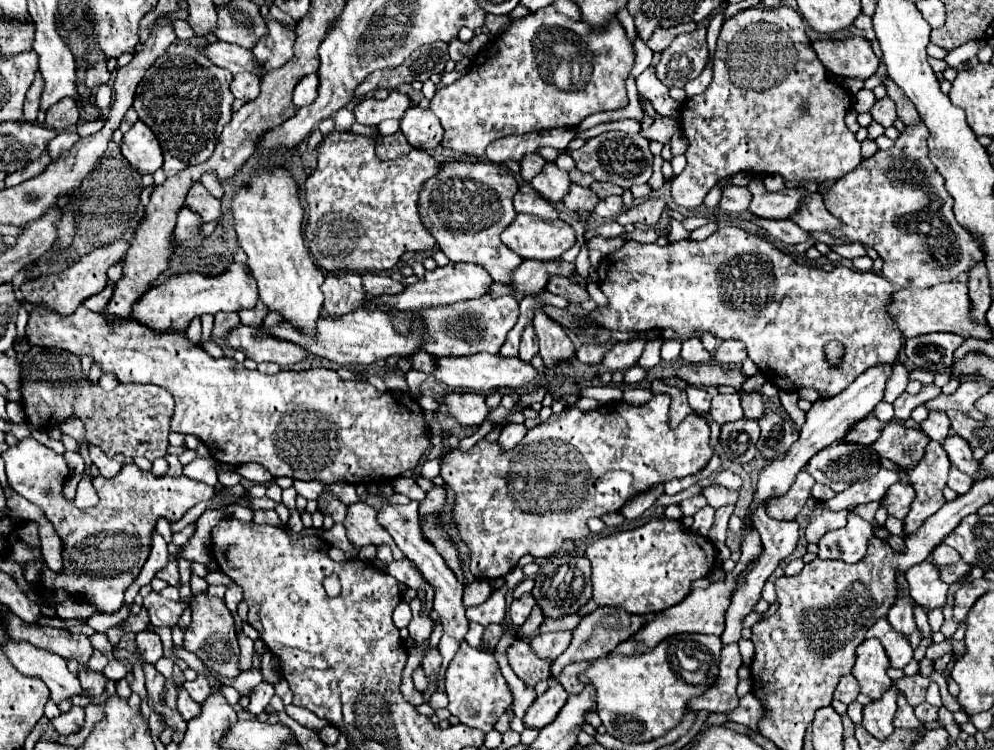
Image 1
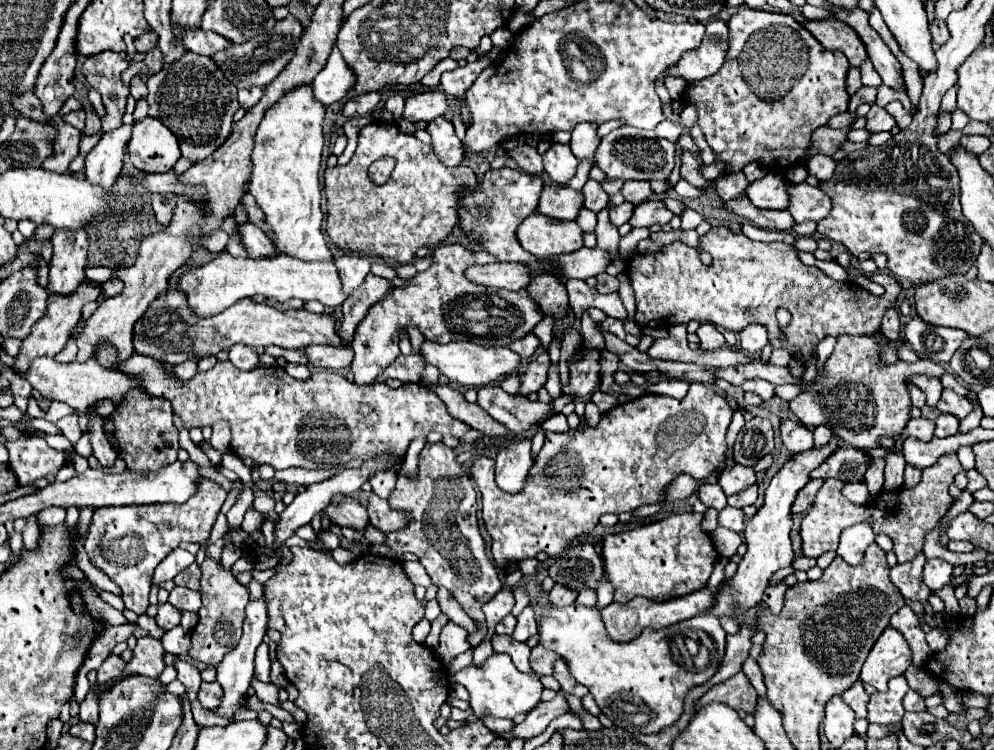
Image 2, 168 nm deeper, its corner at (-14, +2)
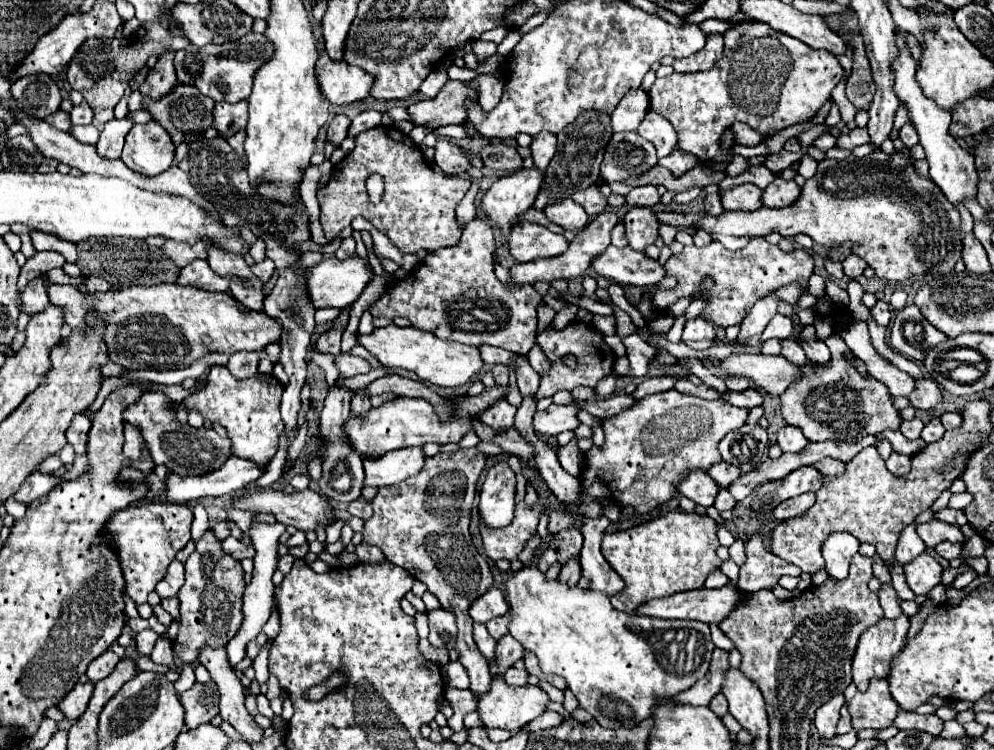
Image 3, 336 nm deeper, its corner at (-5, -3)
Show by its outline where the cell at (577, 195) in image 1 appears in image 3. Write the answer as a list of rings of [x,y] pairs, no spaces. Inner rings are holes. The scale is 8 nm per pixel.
[[[590,186],[590,188],[582,190],[582,192],[576,192],[572,196],[572,200],[578,202],[586,210],[586,214],[590,218],[602,214],[608,208],[608,200],[606,200],[606,196],[602,196],[602,192],[598,190],[598,186]]]

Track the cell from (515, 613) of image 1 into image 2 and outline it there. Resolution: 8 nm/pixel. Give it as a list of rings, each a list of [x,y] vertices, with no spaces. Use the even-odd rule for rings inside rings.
[[[529,605],[523,609],[523,613],[517,617],[517,627],[513,633],[513,639],[527,641],[531,635],[537,633],[537,619],[535,619],[535,609]]]

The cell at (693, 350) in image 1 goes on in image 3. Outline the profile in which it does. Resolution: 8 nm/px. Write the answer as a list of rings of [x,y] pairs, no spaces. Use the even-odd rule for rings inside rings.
[[[696,316],[696,318],[688,320],[686,326],[684,326],[684,332],[682,332],[682,340],[684,340],[684,342],[714,338],[714,336],[716,336],[714,324],[710,324],[710,322],[708,322],[706,318],[702,318],[702,316]]]

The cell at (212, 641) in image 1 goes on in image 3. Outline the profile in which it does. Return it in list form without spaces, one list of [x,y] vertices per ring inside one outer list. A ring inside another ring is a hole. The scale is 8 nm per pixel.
[[[206,530],[196,540],[196,550],[186,560],[186,582],[178,592],[180,600],[180,632],[174,640],[176,656],[186,664],[198,662],[198,648],[210,644],[228,644],[240,624],[242,624],[242,594],[244,594],[244,570],[240,560],[232,558],[222,550],[222,540],[214,536],[212,530]]]

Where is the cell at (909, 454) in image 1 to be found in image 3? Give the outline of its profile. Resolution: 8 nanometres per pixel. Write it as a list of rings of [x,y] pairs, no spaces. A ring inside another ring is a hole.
[[[912,418],[912,420],[908,420],[908,422],[902,422],[900,424],[900,432],[908,438],[908,440],[916,440],[916,438],[920,438],[920,432],[922,432],[922,428],[924,428],[924,424],[922,424],[922,420],[918,420],[918,418]]]

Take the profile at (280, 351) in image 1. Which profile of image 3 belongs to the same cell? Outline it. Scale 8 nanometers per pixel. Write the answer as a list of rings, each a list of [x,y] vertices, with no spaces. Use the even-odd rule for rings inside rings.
[[[340,354],[334,358],[336,362],[336,368],[340,370],[342,376],[356,376],[356,374],[366,374],[372,370],[370,362],[364,360],[364,358],[356,358],[356,356],[350,356],[350,354]]]

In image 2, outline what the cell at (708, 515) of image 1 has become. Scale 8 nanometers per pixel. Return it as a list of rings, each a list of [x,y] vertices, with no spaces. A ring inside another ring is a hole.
[[[725,507],[723,511],[719,511],[719,525],[721,527],[727,527],[727,529],[733,529],[737,533],[743,531],[743,511],[741,509],[735,509],[735,507]]]

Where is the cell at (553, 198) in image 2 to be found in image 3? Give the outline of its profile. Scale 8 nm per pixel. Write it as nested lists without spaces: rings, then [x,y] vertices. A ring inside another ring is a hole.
[[[566,198],[566,200],[560,200],[558,204],[546,208],[546,218],[552,220],[554,224],[562,226],[564,230],[580,230],[588,224],[588,214],[584,212],[584,208],[580,204],[576,204],[572,198]]]

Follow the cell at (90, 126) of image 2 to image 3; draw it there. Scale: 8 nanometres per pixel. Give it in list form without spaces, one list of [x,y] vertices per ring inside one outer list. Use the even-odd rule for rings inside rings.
[[[86,100],[82,104],[78,104],[78,106],[72,108],[70,120],[72,120],[72,124],[90,124],[92,122],[92,110],[88,108]]]

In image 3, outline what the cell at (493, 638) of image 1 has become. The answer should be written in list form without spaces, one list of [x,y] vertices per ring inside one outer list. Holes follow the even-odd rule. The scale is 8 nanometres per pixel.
[[[508,614],[488,620],[488,622],[486,622],[486,628],[488,628],[490,636],[492,636],[492,638],[496,638],[496,640],[500,640],[504,634],[508,634],[508,620],[510,620],[510,618],[508,618]]]

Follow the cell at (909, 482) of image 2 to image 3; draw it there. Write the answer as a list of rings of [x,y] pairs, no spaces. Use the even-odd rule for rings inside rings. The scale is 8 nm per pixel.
[[[892,452],[890,458],[886,460],[886,468],[888,468],[892,474],[896,474],[896,476],[904,476],[906,472],[910,472],[910,456]]]

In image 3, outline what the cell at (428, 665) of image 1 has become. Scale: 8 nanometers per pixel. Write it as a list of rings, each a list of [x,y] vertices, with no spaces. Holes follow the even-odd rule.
[[[436,608],[428,612],[430,626],[430,644],[436,648],[454,648],[456,644],[456,616],[446,608]]]

